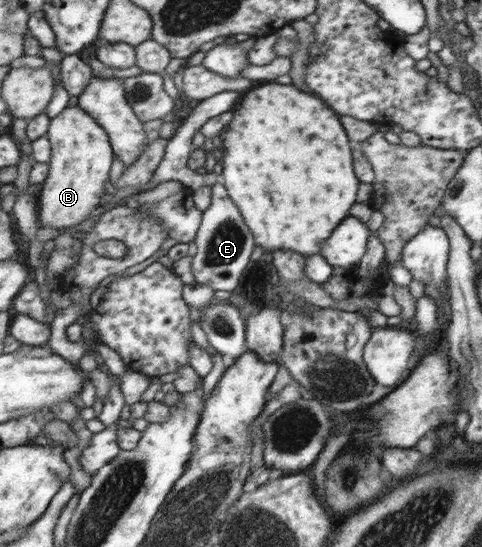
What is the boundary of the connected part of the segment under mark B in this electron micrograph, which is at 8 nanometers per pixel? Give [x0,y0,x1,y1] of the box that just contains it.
[36,106,114,236]

